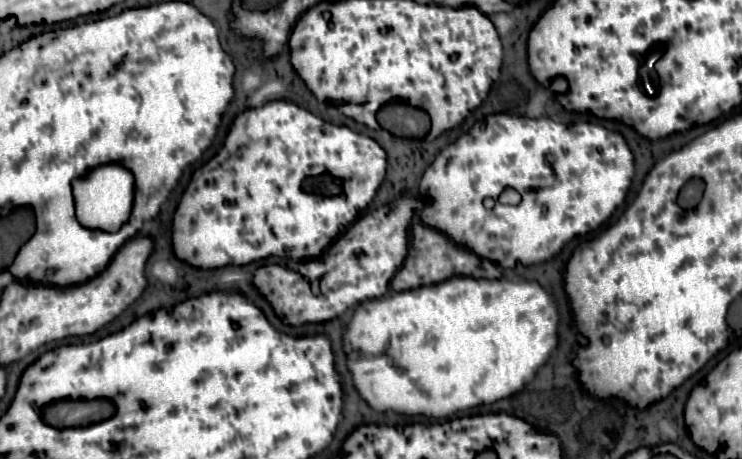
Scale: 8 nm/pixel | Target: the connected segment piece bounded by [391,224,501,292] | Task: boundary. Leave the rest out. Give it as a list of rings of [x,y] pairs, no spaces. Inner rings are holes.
[[[415,224],[413,226],[413,242],[409,246],[409,254],[405,264],[397,270],[397,274],[391,280],[391,290],[395,292],[403,292],[403,290],[411,290],[411,288],[419,288],[419,286],[431,286],[431,284],[439,284],[443,280],[449,278],[457,278],[457,276],[471,276],[471,278],[487,278],[487,280],[497,280],[501,278],[499,268],[487,260],[481,258],[465,248],[459,248],[455,242],[451,242],[445,234],[441,234],[439,230],[427,228],[425,224]]]

